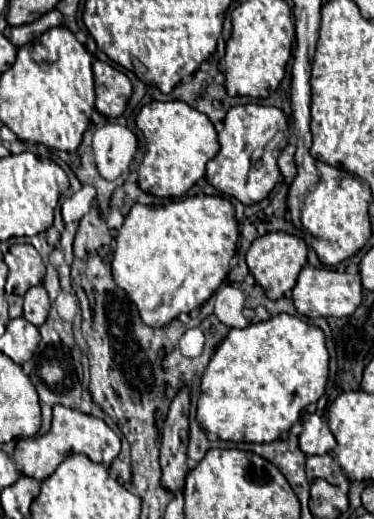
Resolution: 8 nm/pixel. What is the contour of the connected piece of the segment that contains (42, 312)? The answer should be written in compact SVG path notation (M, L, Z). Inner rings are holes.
M39 284L27 290L25 294L25 304L23 304L23 318L29 320L35 326L41 326L47 320L51 302L47 296L47 290Z

